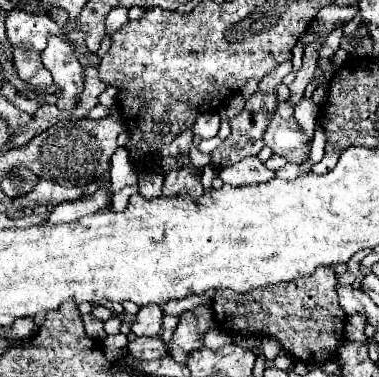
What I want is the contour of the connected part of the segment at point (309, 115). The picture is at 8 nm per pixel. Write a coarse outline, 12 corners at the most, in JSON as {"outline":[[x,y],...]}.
{"outline":[[302,98],[294,108],[294,118],[314,136],[318,106],[312,98]]}

